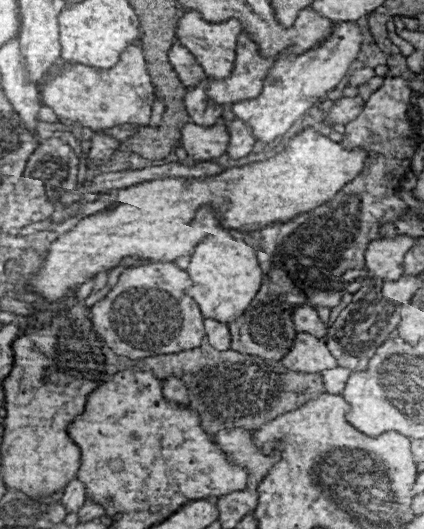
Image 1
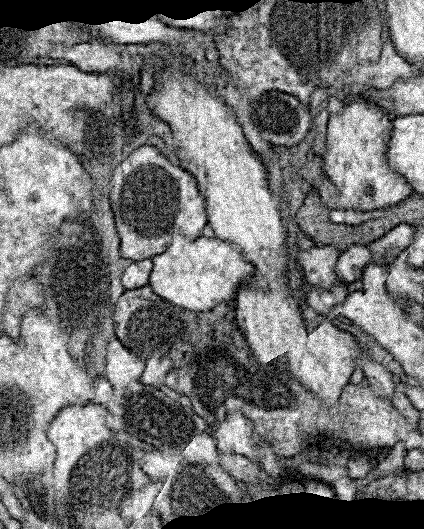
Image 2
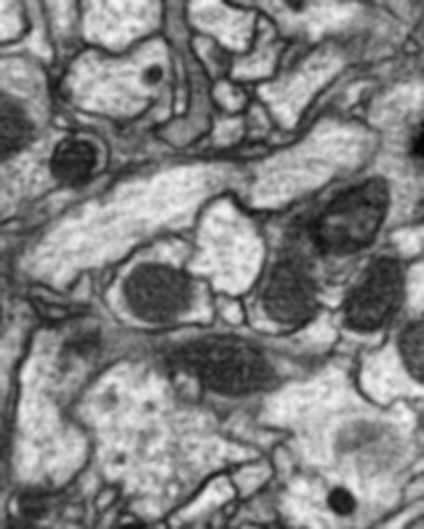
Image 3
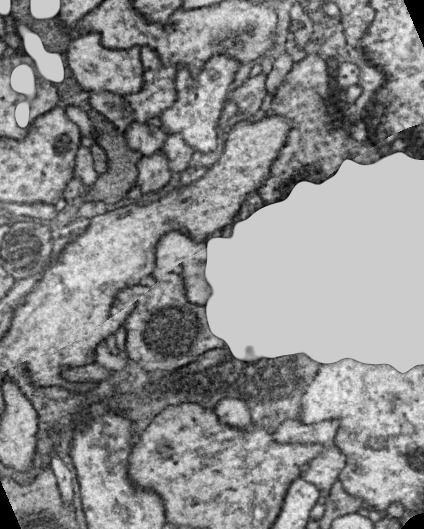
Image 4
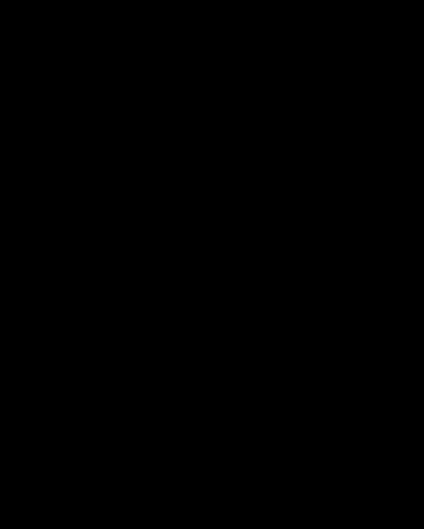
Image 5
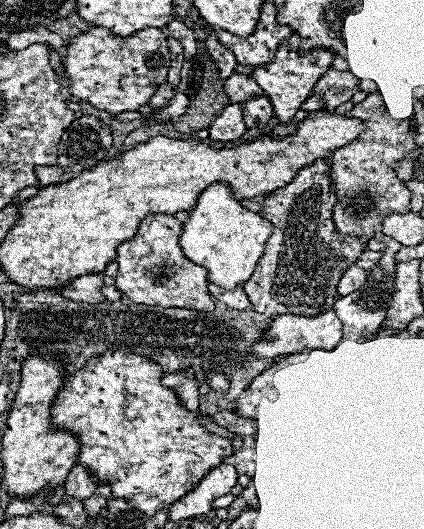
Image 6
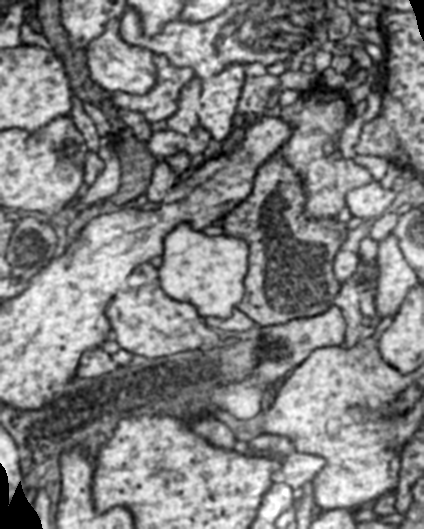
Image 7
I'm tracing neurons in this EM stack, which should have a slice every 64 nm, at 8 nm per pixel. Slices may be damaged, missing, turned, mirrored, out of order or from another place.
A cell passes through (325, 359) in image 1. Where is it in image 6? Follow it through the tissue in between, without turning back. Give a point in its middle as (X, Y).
(288, 335)

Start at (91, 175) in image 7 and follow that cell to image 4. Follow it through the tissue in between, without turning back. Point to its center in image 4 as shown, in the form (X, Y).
(74, 189)

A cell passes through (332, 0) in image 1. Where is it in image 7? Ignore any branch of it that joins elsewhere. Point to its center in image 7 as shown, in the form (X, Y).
(212, 1)

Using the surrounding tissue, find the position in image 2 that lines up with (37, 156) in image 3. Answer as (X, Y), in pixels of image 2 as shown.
(281, 75)

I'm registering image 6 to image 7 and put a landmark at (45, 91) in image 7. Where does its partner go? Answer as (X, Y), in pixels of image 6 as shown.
(146, 1)

